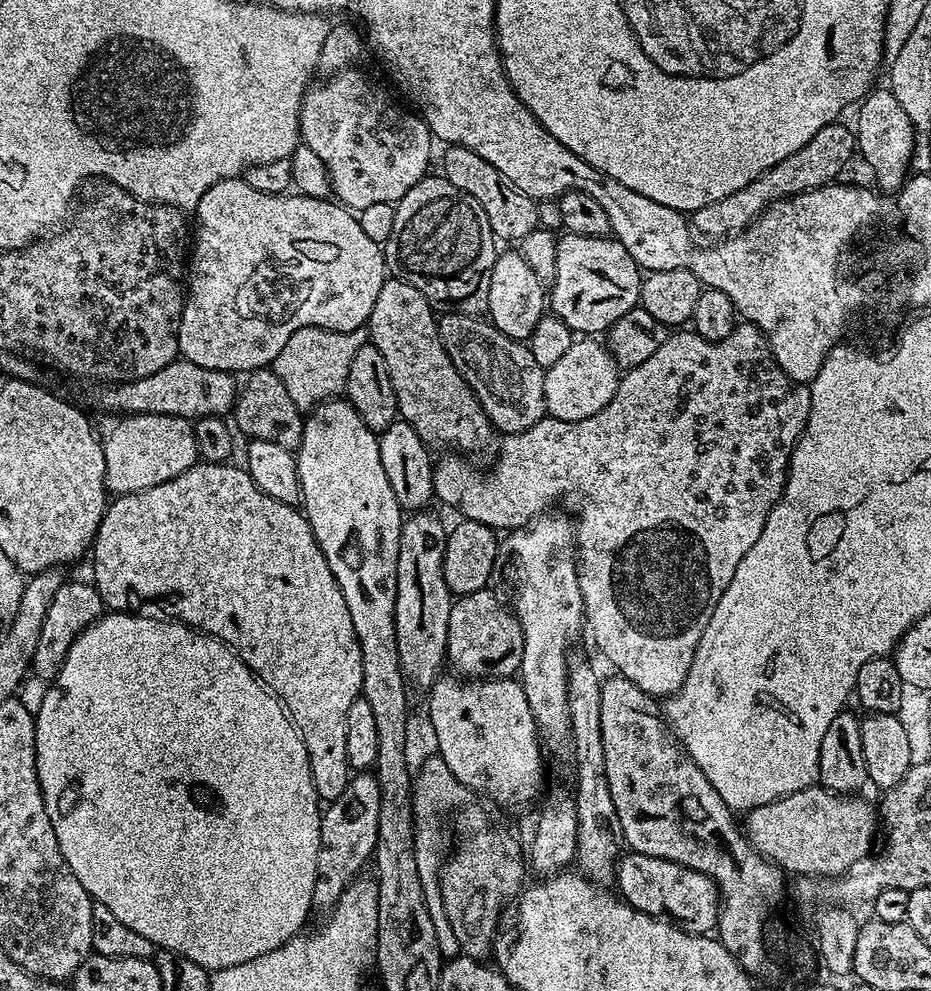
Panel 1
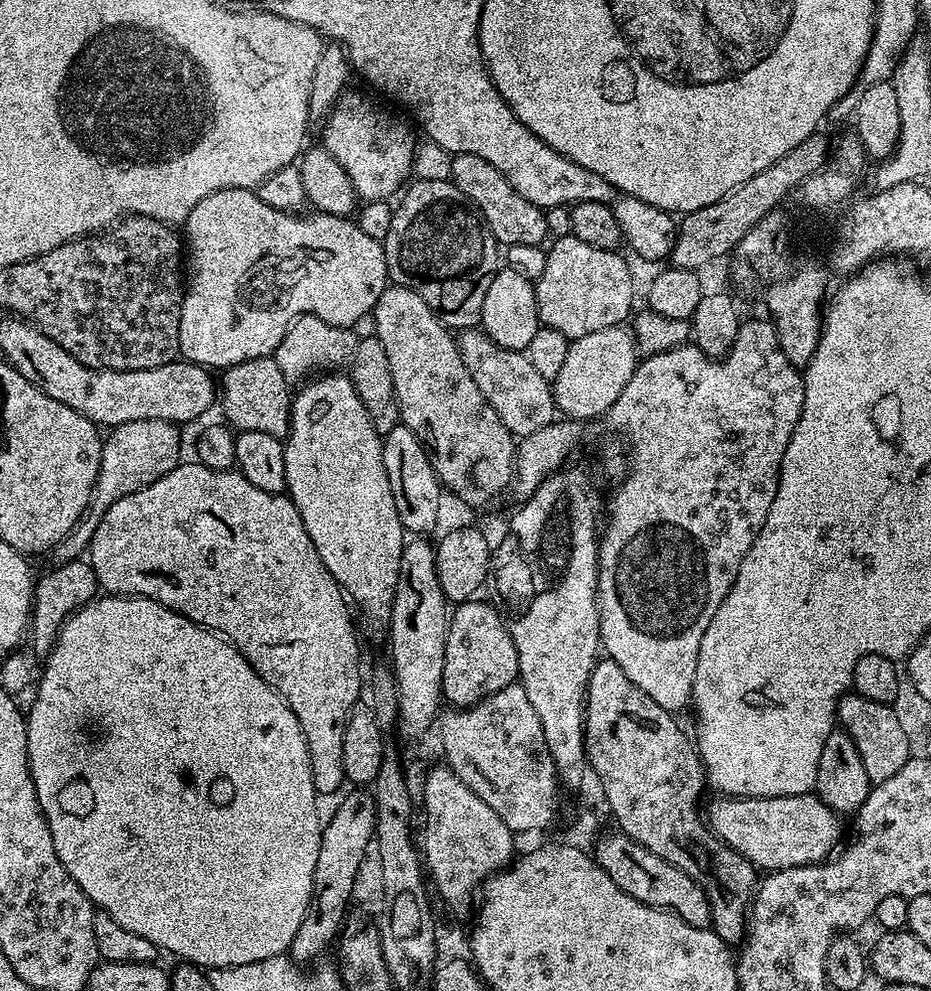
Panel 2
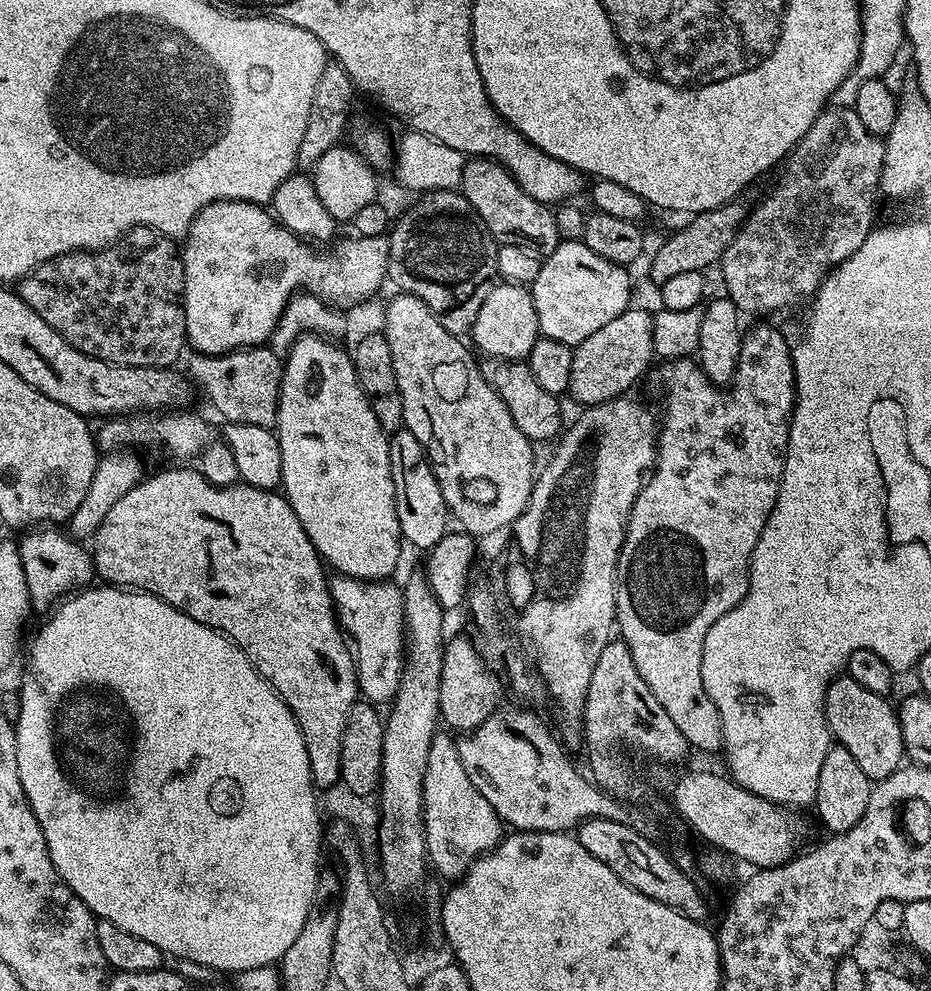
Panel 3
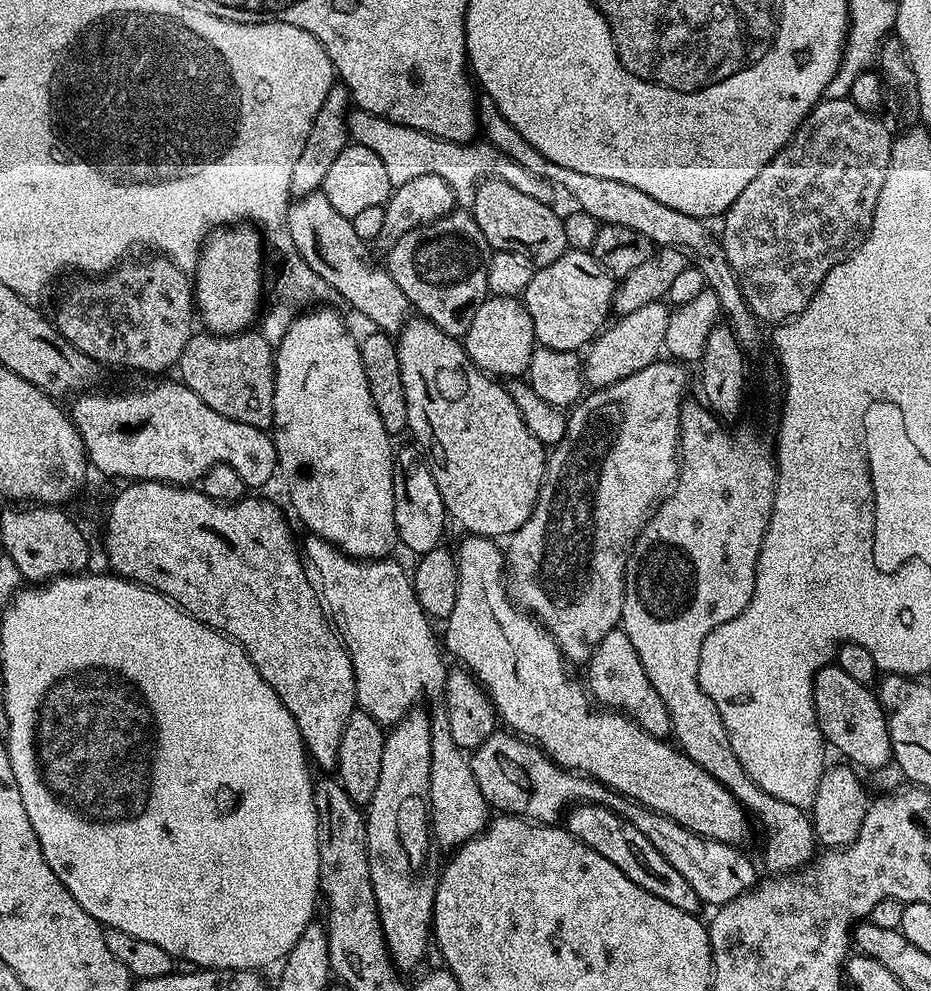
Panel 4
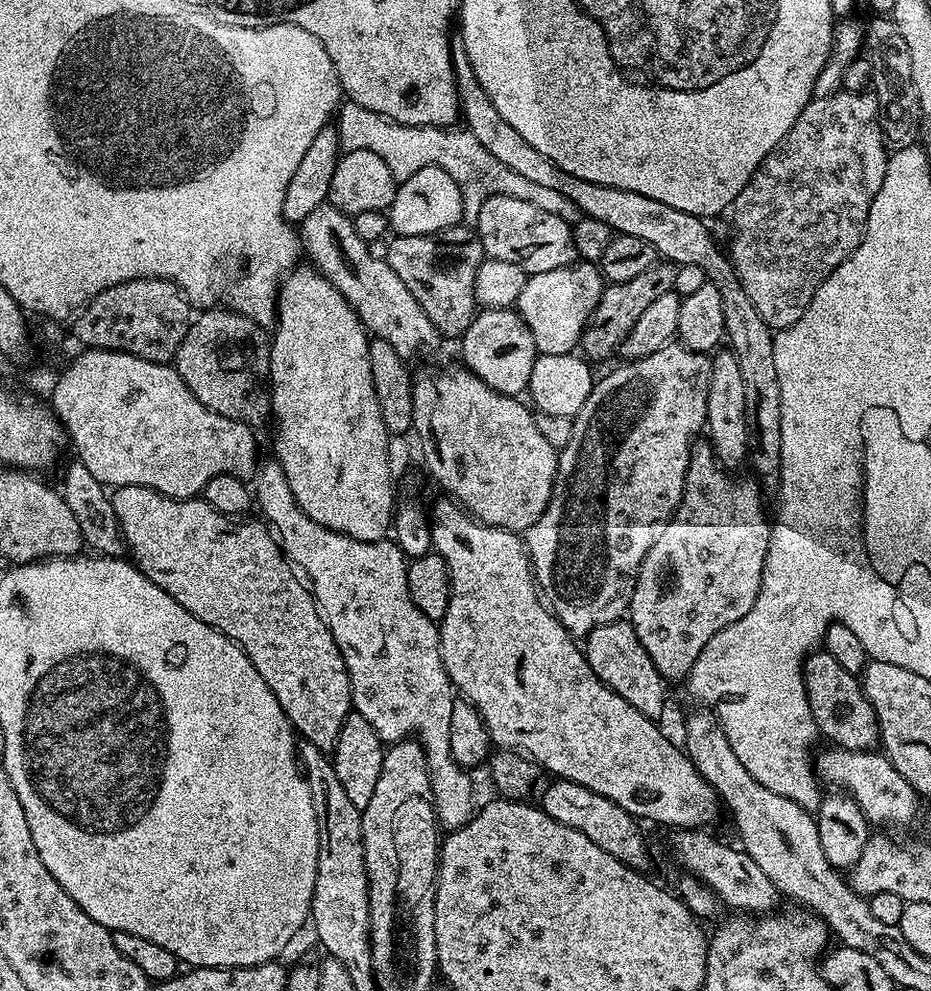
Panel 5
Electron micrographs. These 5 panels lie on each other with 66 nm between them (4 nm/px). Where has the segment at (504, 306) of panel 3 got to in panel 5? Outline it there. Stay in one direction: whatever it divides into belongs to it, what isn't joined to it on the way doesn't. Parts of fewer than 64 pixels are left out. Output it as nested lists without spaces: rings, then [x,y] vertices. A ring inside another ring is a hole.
[[[486,308],[477,311],[464,335],[459,337],[458,344],[464,355],[463,367],[482,378],[482,382],[486,382],[490,390],[498,390],[498,394],[514,397],[527,393],[530,370],[534,370],[538,353],[534,338],[526,322],[522,322],[519,312],[512,308]]]

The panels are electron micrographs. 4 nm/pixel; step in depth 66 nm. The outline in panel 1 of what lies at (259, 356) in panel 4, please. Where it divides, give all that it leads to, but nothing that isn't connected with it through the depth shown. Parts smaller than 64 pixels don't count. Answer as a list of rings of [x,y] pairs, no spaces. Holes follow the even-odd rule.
[[[257,368],[247,373],[242,384],[242,395],[236,401],[234,409],[234,428],[241,437],[262,442],[278,442],[278,446],[286,446],[286,450],[295,453],[302,442],[302,430],[305,417],[302,409],[290,398],[286,386],[282,386],[282,378],[271,368]]]

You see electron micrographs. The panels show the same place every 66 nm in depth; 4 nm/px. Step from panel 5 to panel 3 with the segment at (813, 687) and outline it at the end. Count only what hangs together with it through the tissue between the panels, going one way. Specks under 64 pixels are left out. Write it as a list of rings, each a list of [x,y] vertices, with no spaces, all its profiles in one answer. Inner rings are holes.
[[[847,674],[837,675],[830,682],[824,699],[824,717],[829,737],[839,747],[850,750],[858,762],[858,767],[866,773],[866,778],[873,782],[890,778],[906,760],[904,739],[900,717],[888,696],[874,694],[874,690],[866,690],[854,678]]]

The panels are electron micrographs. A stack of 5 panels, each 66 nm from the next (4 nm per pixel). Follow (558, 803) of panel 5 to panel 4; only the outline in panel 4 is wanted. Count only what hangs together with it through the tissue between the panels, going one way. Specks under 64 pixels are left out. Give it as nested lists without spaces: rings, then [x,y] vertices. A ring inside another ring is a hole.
[[[578,804],[566,812],[566,827],[574,838],[578,838],[586,846],[598,850],[602,858],[607,858],[609,862],[614,862],[630,882],[638,882],[642,890],[650,890],[654,898],[662,898],[662,902],[670,902],[670,906],[678,906],[678,910],[696,914],[701,911],[702,905],[698,894],[694,894],[690,882],[650,846],[650,838],[646,834],[641,834],[630,822],[626,822],[621,816],[617,816],[614,810],[610,810],[601,804]],[[568,820],[568,821],[567,821]]]

